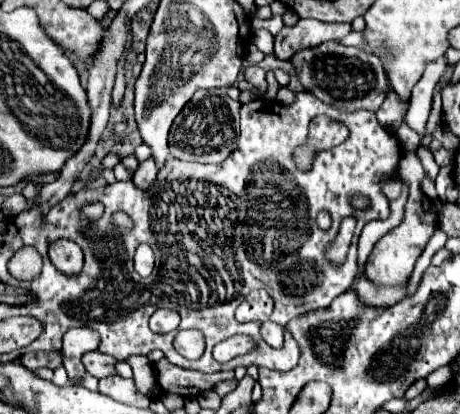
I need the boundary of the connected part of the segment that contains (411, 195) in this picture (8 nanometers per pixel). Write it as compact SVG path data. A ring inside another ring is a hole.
M404 152L402 154L402 160L400 160L400 168L398 168L398 178L408 184L408 202L406 202L406 208L404 208L404 218L402 222L392 228L388 234L384 234L376 244L374 244L374 250L372 254L368 256L368 262L366 262L366 270L364 274L376 282L376 284L402 284L410 278L412 270L414 270L414 264L418 260L418 256L424 252L428 240L432 238L436 226L438 226L438 220L436 220L436 214L432 210L432 202L430 198L422 192L422 180L424 180L424 168L416 156L416 152Z

